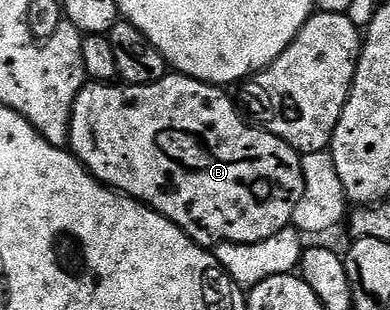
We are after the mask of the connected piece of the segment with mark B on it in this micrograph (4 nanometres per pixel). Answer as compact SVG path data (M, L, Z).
M180 73L166 74L165 78L160 79L158 83L142 87L117 86L93 81L82 87L79 97L75 97L69 126L69 147L90 175L104 183L106 187L120 191L122 195L130 195L133 199L138 199L139 202L150 207L152 211L158 211L179 229L183 229L183 233L192 237L200 247L206 249L215 249L220 243L267 241L267 237L275 237L275 233L279 233L284 227L292 224L295 205L299 205L299 197L303 197L303 185L305 184L301 155L294 147L287 145L279 136L264 126L252 127L251 124L245 123L244 117L237 112L236 105L221 92L224 90L220 86L204 83L198 79L192 79L190 75Z

